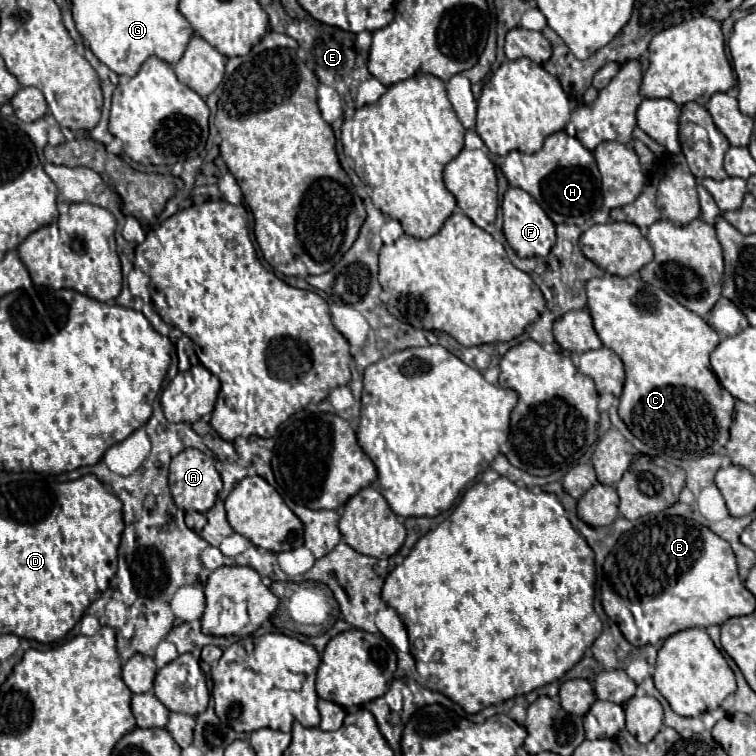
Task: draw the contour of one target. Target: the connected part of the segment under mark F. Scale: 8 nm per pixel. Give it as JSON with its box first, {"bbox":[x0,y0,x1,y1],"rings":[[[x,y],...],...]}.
{"bbox":[502,187,556,257],"rings":[[[508,187],[502,199],[502,215],[504,215],[504,235],[510,243],[510,247],[520,255],[520,257],[544,257],[550,253],[556,233],[554,233],[554,223],[548,219],[544,209],[520,187]]]}

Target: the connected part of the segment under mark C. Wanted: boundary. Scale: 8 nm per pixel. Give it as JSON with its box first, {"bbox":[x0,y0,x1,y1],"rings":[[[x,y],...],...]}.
{"bbox":[586,273,734,459],"rings":[[[604,273],[586,281],[588,311],[594,321],[594,329],[604,347],[612,349],[624,363],[626,381],[620,397],[618,415],[626,427],[644,441],[648,447],[662,451],[674,459],[698,459],[710,453],[718,453],[728,441],[728,429],[734,413],[734,397],[724,391],[716,375],[710,369],[708,355],[720,343],[718,333],[696,313],[690,313],[684,305],[674,301],[666,291],[644,283],[640,275],[618,277]]]}

